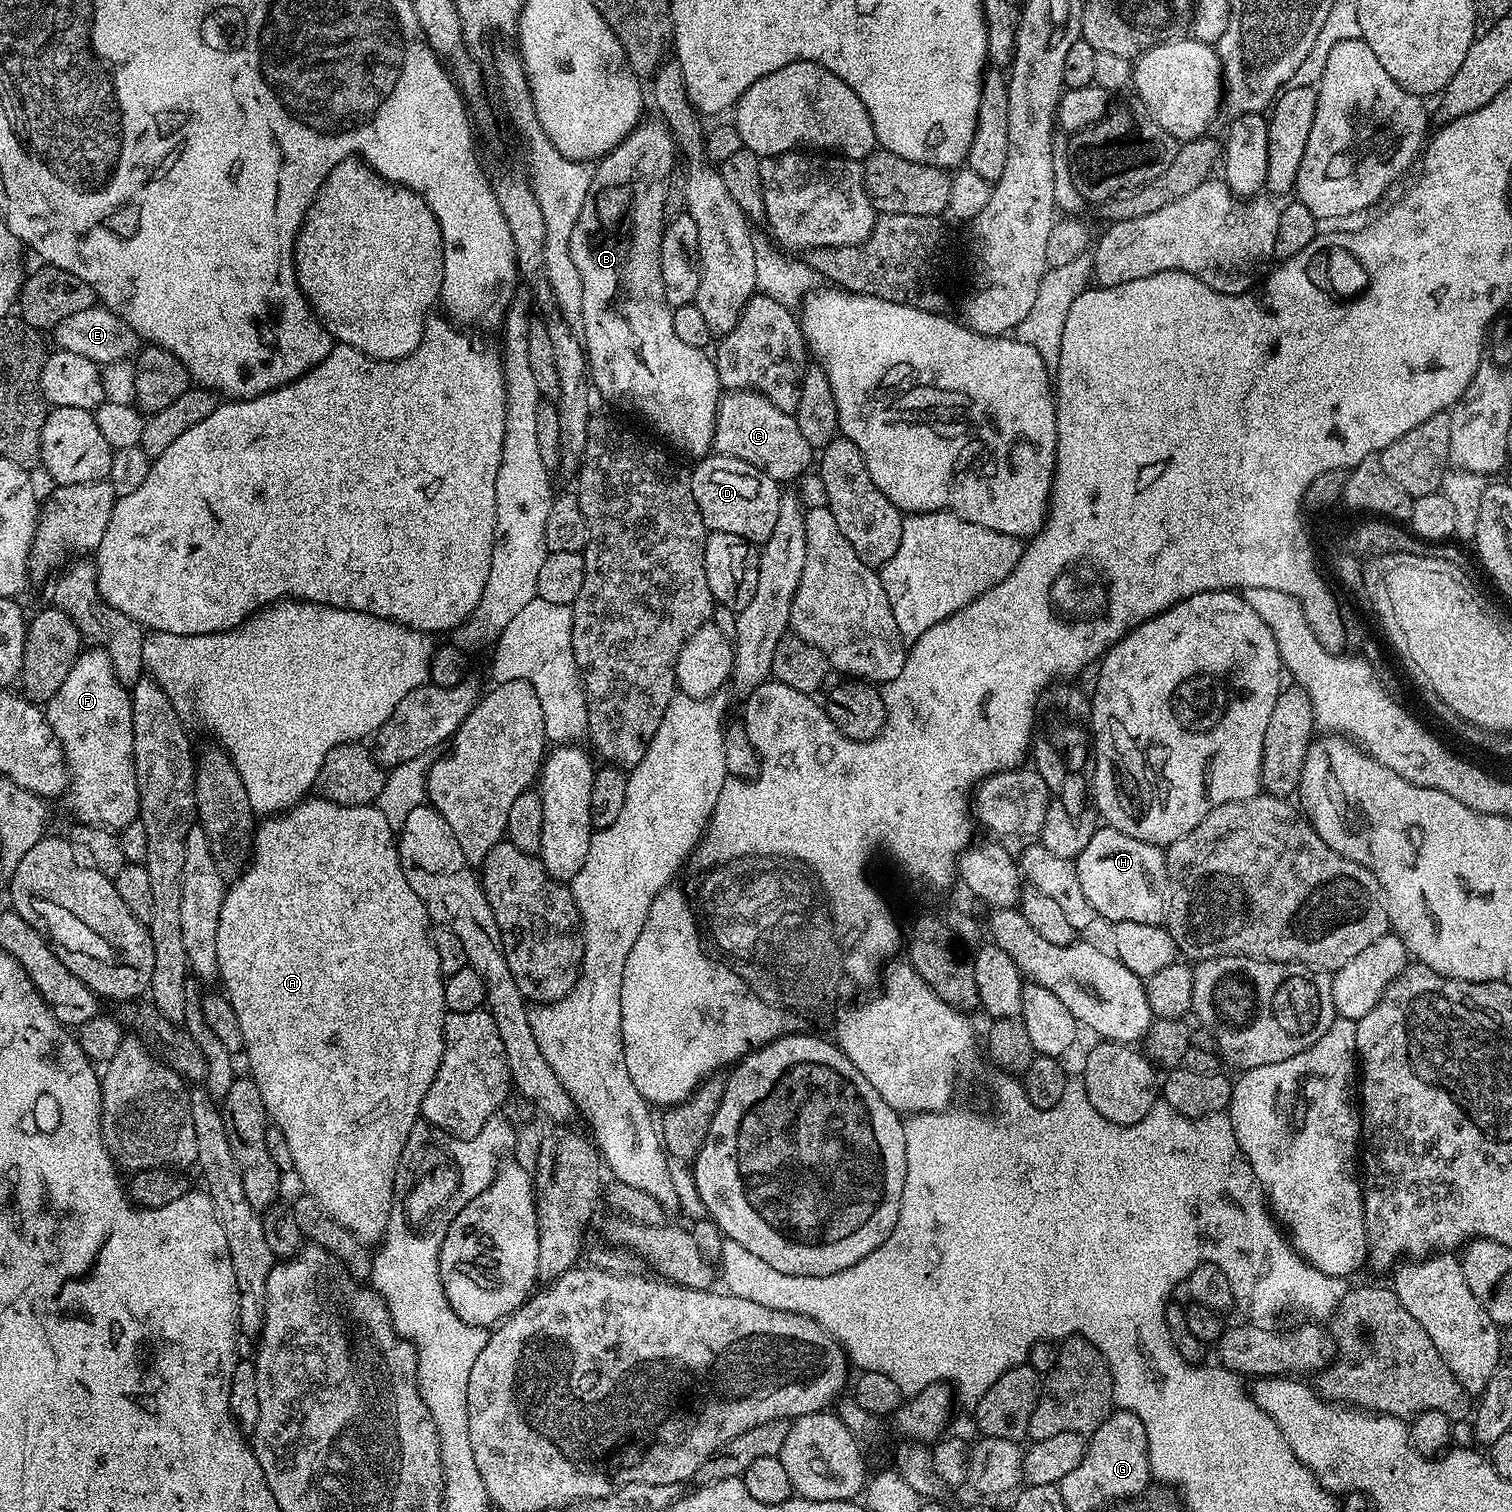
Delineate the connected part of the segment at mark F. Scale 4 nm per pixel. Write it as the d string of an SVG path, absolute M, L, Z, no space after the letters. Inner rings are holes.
M89 647L81 651L74 662L66 682L62 682L58 694L46 705L48 724L64 751L64 760L68 763L68 790L66 801L72 807L75 819L81 824L97 824L100 828L120 830L139 817L140 791L136 785L136 767L128 764L128 740L134 742L132 725L132 694L118 678L110 656L104 648Z

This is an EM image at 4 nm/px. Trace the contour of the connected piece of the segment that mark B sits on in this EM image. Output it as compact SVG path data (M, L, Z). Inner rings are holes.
M645 119L636 125L636 129L628 135L613 152L601 156L592 173L592 181L586 194L586 202L582 202L582 214L578 214L578 222L574 222L574 234L570 234L570 258L574 258L574 266L578 269L578 278L582 278L582 322L578 325L584 341L584 351L588 357L588 370L591 383L609 400L628 412L637 412L662 439L665 445L673 444L680 452L688 456L703 458L713 451L716 438L716 417L720 410L722 389L716 361L703 348L686 346L686 342L674 334L674 318L672 309L666 302L666 294L662 286L662 270L660 269L660 240L664 237L666 219L663 216L663 203L666 197L667 180L673 168L678 164L678 145L672 139L671 131L663 119Z

